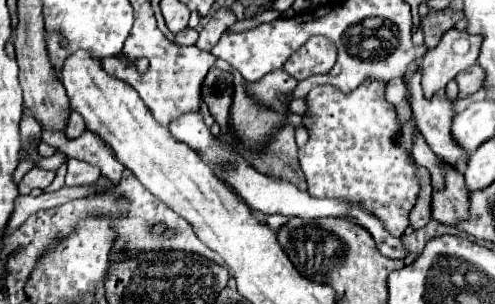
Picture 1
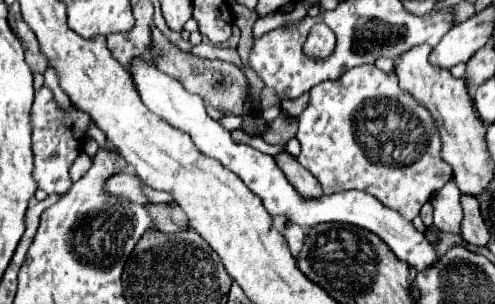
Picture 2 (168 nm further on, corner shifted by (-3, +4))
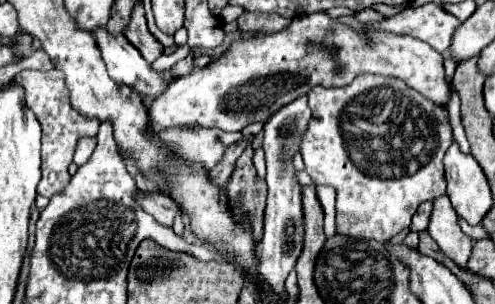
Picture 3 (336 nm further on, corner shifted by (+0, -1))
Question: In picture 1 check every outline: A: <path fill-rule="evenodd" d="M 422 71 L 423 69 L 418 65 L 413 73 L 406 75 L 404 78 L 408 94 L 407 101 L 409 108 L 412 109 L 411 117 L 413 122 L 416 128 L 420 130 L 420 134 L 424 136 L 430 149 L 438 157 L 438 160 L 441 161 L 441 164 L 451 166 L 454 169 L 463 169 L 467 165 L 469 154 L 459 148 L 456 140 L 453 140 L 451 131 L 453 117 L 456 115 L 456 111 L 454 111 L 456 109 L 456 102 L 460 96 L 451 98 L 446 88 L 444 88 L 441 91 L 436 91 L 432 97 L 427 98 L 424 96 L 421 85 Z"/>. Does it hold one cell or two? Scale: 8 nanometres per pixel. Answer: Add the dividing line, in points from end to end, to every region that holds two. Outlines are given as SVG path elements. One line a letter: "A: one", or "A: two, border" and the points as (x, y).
A: one

